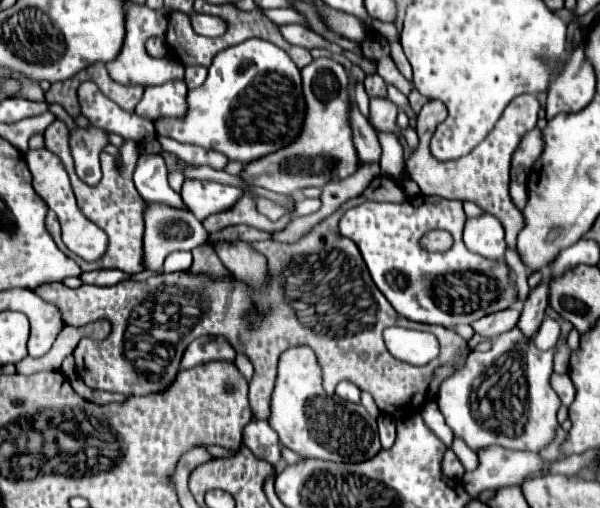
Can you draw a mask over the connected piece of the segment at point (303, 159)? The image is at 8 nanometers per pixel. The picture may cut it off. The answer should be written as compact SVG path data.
M315 58L309 66L301 68L301 76L303 76L303 94L307 102L303 132L287 148L247 164L241 178L253 186L261 186L281 194L291 194L295 190L303 190L309 186L323 188L327 182L349 178L351 174L357 172L361 164L351 134L351 122L349 122L351 86L345 68L329 58Z

